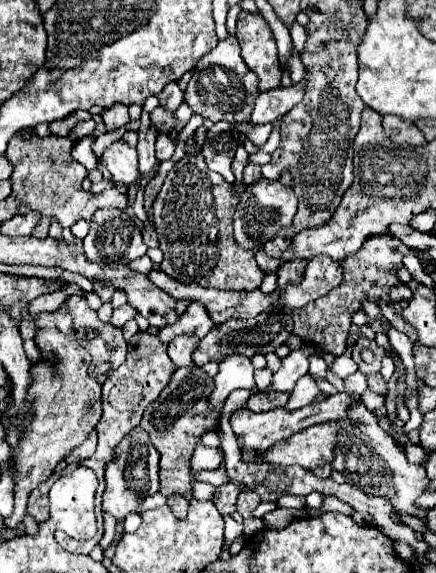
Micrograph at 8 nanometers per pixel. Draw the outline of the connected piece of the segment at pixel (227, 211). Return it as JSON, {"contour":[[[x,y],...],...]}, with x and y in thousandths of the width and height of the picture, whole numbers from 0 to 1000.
{"contour":[[[447,264],[447,267],[424,267],[424,274],[411,277],[411,281],[397,288],[397,295],[383,302],[378,319],[374,319],[365,340],[360,340],[356,354],[351,354],[351,386],[356,386],[356,403],[360,403],[360,410],[365,410],[365,435],[369,435],[374,445],[378,445],[378,449],[374,449],[374,459],[369,459],[369,473],[374,473],[374,476],[383,476],[388,483],[397,483],[397,487],[406,487],[406,490],[415,490],[415,494],[447,494],[447,497],[493,501],[493,504],[534,504],[534,508],[548,508],[548,504],[594,504],[594,501],[599,501],[599,490],[603,490],[603,480],[608,480],[608,476],[594,469],[594,462],[589,462],[589,455],[585,455],[585,442],[571,442],[571,438],[553,435],[553,431],[534,421],[534,393],[530,393],[534,386],[530,386],[530,379],[534,379],[534,365],[544,361],[553,330],[562,330],[562,323],[548,326],[548,337],[534,337],[534,323],[530,323],[530,319],[521,319],[521,316],[516,316],[507,305],[498,305],[498,302],[479,302],[470,281],[461,277],[461,267],[452,267],[452,264]]]}

